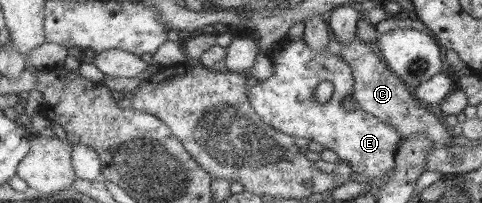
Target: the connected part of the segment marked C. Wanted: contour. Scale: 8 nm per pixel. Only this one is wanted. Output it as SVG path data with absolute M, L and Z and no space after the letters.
M358 39L343 45L341 57L351 67L354 78L354 91L344 102L346 109L351 110L357 107L370 112L397 130L403 139L414 134L426 134L426 137L433 139L438 146L451 146L460 141L460 139L448 135L449 127L439 113L427 111L421 102L413 97L409 86L388 67L385 59L377 50L373 49L373 46L367 46Z

